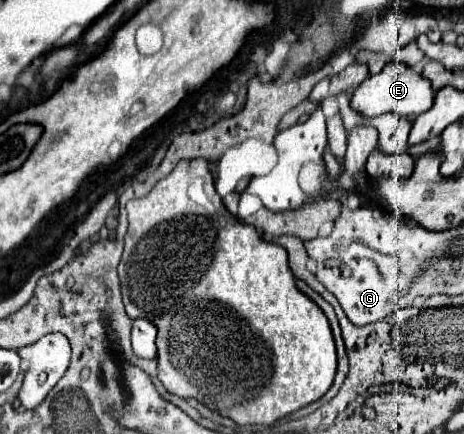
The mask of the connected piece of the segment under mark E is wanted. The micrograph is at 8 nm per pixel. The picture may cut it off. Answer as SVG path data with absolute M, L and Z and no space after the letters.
M392 62L376 76L366 78L354 90L354 96L352 96L352 108L362 112L368 118L374 118L374 116L380 116L386 112L396 112L396 114L414 118L414 114L418 116L418 114L426 112L432 106L432 102L434 102L434 90L432 90L430 82L402 62Z

